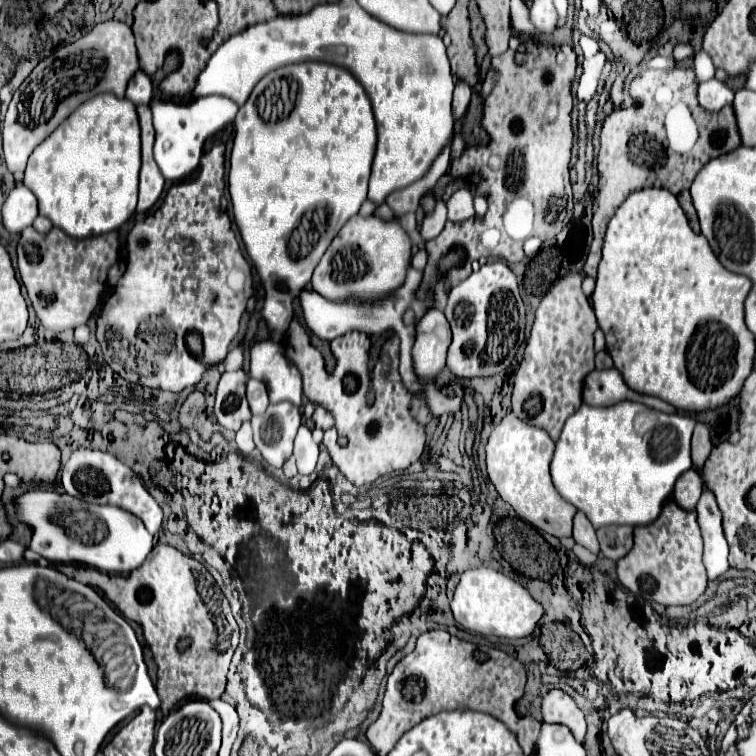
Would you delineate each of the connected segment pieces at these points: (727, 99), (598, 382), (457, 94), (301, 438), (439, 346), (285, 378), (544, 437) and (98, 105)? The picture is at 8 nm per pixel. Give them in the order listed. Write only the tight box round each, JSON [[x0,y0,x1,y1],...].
[[698,78,734,112],[584,370,642,406],[452,82,472,120],[294,424,318,474],[412,308,452,384],[250,339,303,410],[486,412,576,538],[24,92,140,238]]

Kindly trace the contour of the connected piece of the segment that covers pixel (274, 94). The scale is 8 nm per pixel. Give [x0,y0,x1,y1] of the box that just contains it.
[228,62,377,296]

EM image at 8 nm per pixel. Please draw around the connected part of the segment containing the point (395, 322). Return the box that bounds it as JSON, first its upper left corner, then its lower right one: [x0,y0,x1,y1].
[300,270,422,340]

